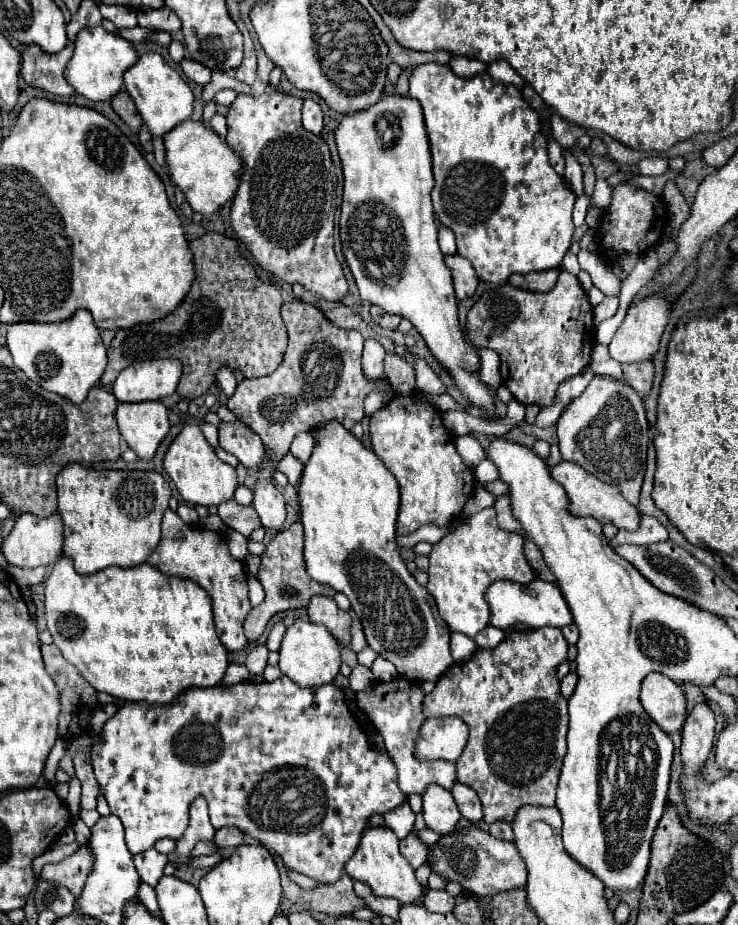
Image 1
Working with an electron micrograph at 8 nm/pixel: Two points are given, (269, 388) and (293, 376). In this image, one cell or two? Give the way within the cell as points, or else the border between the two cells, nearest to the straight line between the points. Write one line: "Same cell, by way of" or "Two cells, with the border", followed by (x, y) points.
Same cell, by way of (286, 388)

